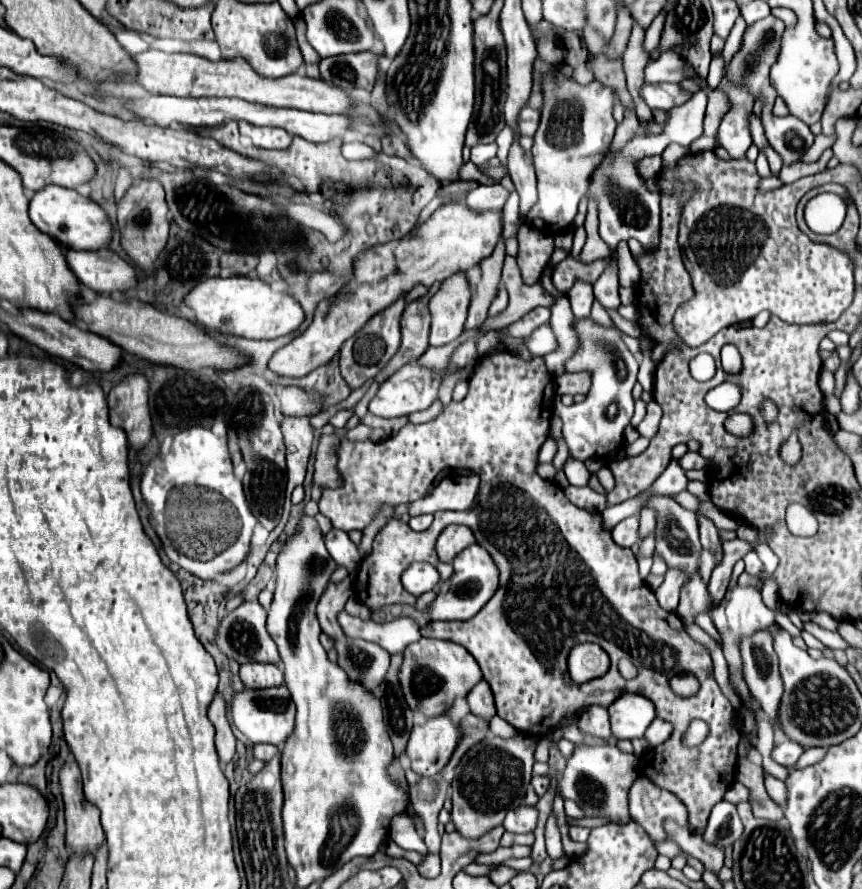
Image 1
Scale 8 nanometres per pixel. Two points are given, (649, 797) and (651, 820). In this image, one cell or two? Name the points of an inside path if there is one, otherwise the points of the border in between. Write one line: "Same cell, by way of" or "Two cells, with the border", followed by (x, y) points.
Same cell, by way of (649, 809)

